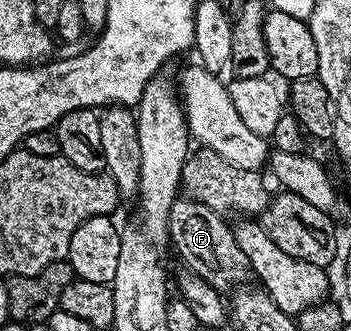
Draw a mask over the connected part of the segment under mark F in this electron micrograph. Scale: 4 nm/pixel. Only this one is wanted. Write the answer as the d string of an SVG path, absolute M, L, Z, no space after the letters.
M176 198L169 210L167 234L170 247L172 249L175 247L176 254L183 259L182 267L193 275L200 276L205 282L209 282L221 294L227 294L232 291L231 284L235 284L234 286L246 285L252 279L253 273L249 266L249 258L245 258L241 246L237 246L232 225L230 223L227 225L223 220L226 219L220 213L214 212L201 202L190 198Z

